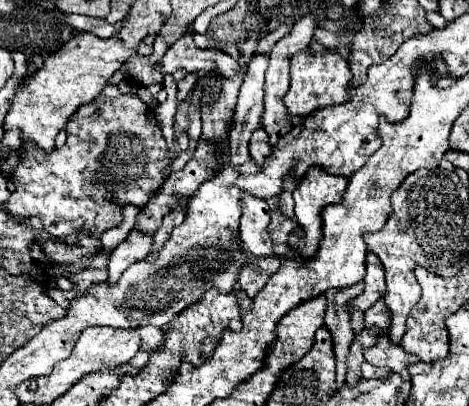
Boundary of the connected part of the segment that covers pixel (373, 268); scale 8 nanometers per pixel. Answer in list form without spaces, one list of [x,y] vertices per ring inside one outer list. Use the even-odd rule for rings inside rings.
[[[371,251],[367,253],[367,275],[365,275],[365,289],[363,293],[351,301],[353,309],[367,311],[373,303],[377,303],[385,295],[385,273],[383,273],[383,263],[373,255]]]

